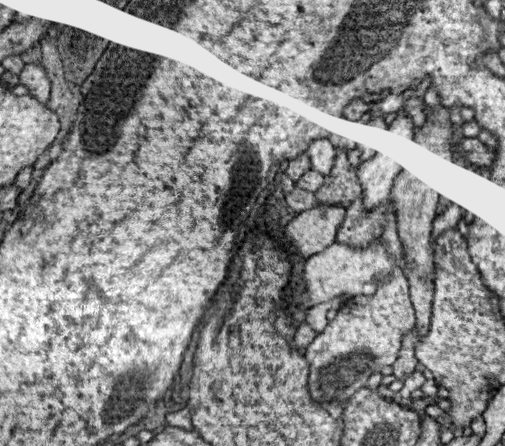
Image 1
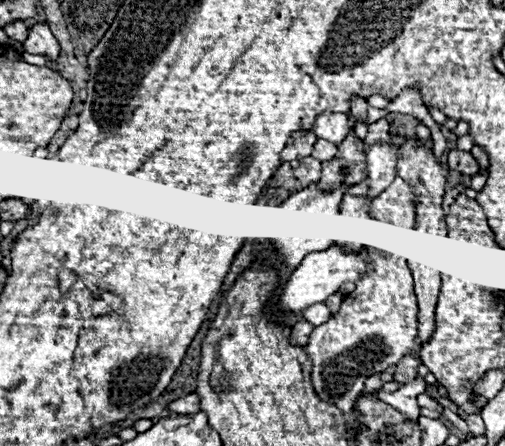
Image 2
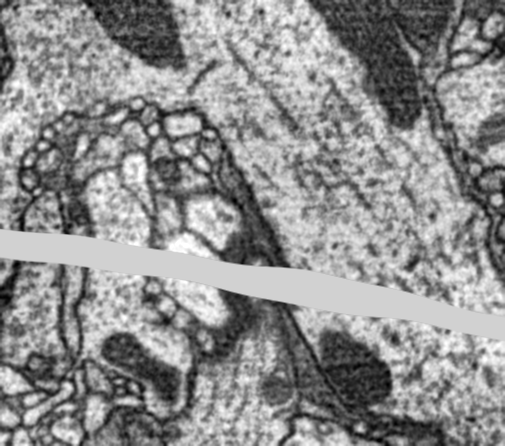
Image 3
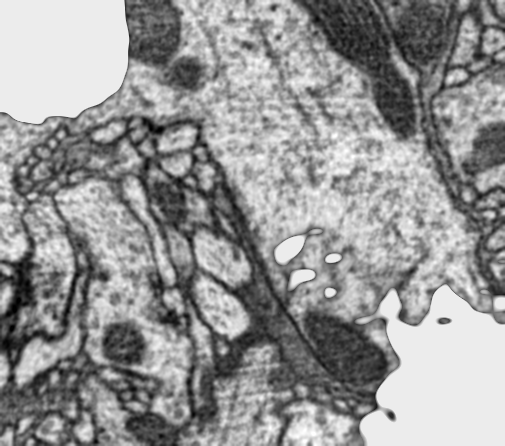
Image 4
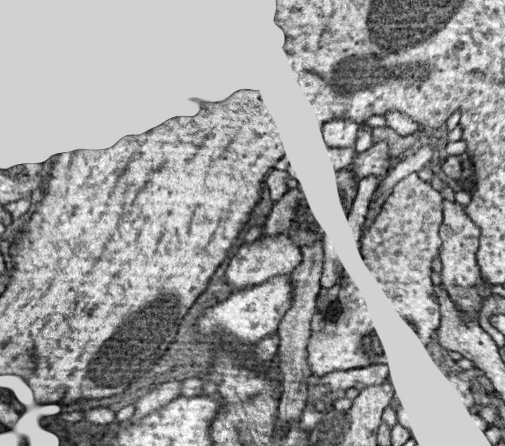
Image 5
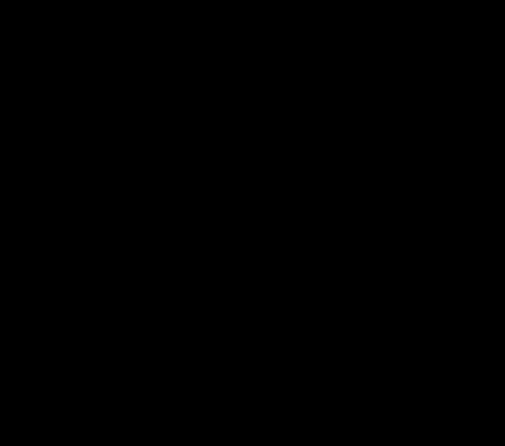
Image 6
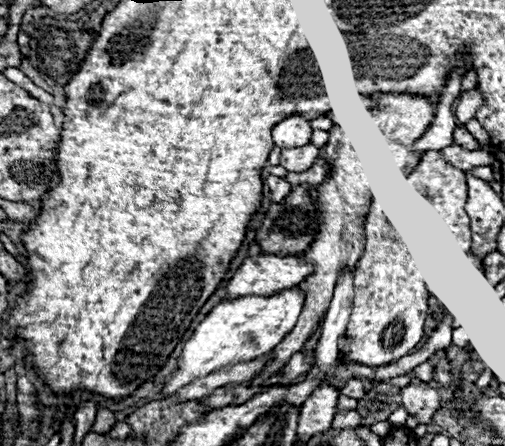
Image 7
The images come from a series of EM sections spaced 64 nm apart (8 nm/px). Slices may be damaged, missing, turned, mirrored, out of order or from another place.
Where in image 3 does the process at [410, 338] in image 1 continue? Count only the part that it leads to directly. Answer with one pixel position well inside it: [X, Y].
[96, 383]

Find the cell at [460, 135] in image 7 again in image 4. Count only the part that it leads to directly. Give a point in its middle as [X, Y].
[41, 172]

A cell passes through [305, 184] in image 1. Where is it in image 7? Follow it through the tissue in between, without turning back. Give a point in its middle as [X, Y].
[297, 160]

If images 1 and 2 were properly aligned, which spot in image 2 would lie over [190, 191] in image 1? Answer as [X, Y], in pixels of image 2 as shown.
[188, 169]

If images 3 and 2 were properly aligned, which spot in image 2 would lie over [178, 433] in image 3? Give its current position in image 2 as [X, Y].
[323, 426]

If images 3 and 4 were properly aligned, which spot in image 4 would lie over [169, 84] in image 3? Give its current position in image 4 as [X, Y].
[168, 96]

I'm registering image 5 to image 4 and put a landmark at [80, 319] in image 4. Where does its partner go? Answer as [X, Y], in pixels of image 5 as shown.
[438, 320]

